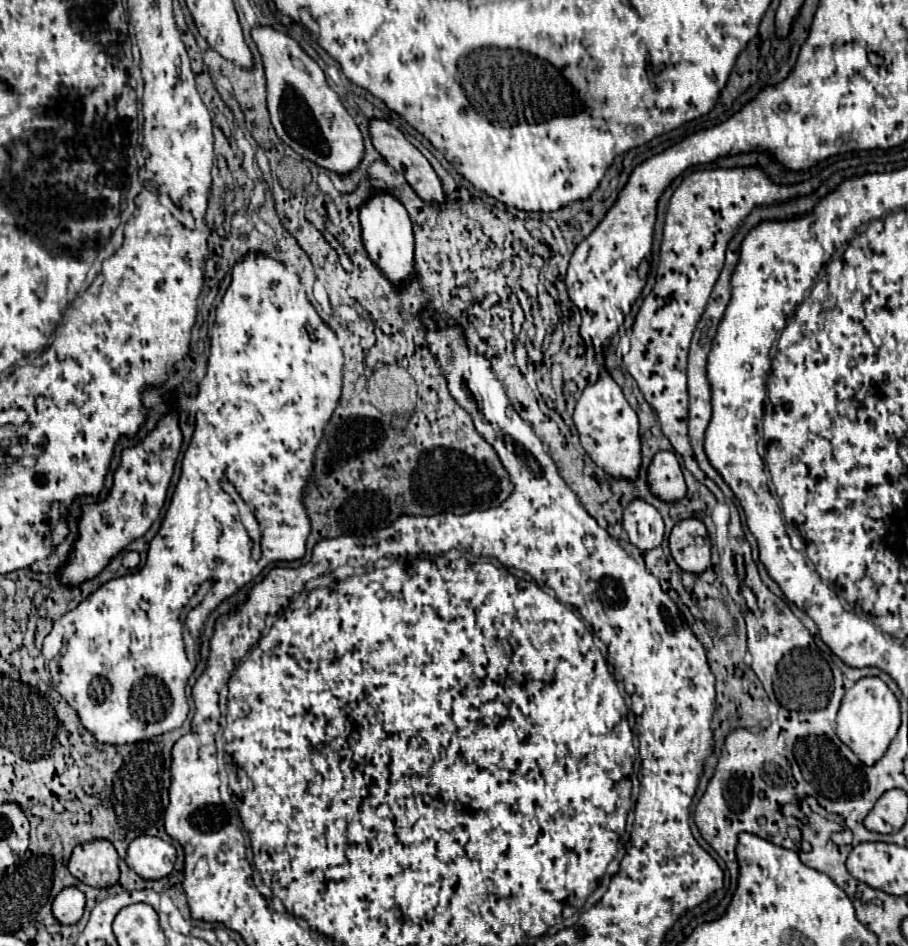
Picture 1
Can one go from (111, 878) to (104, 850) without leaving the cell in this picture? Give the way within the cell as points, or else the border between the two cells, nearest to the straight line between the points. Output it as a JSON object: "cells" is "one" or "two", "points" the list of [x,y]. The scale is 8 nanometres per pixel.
{"cells":"one","points":[[111,864]]}

